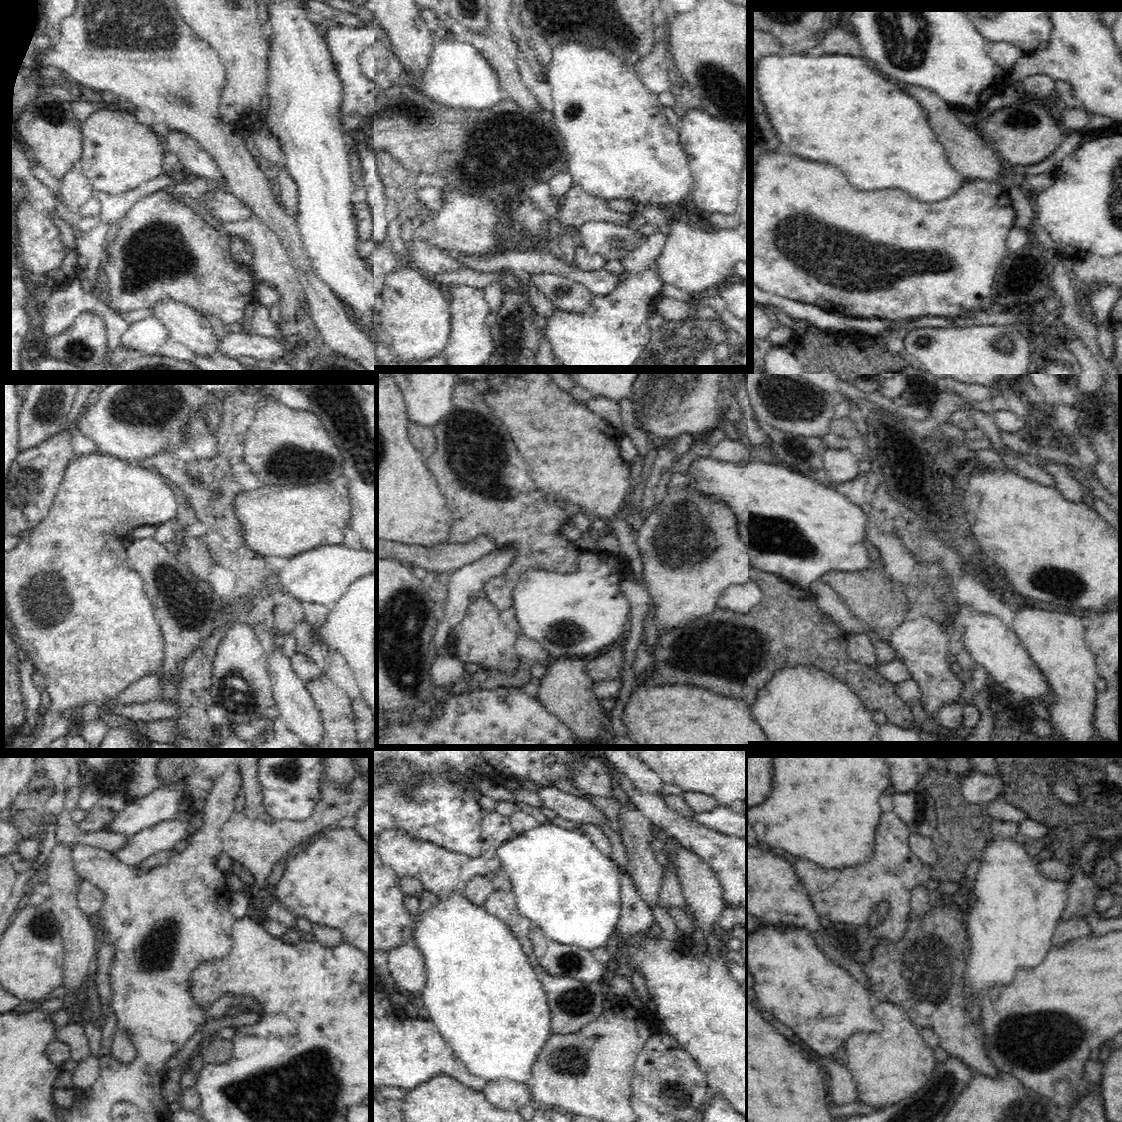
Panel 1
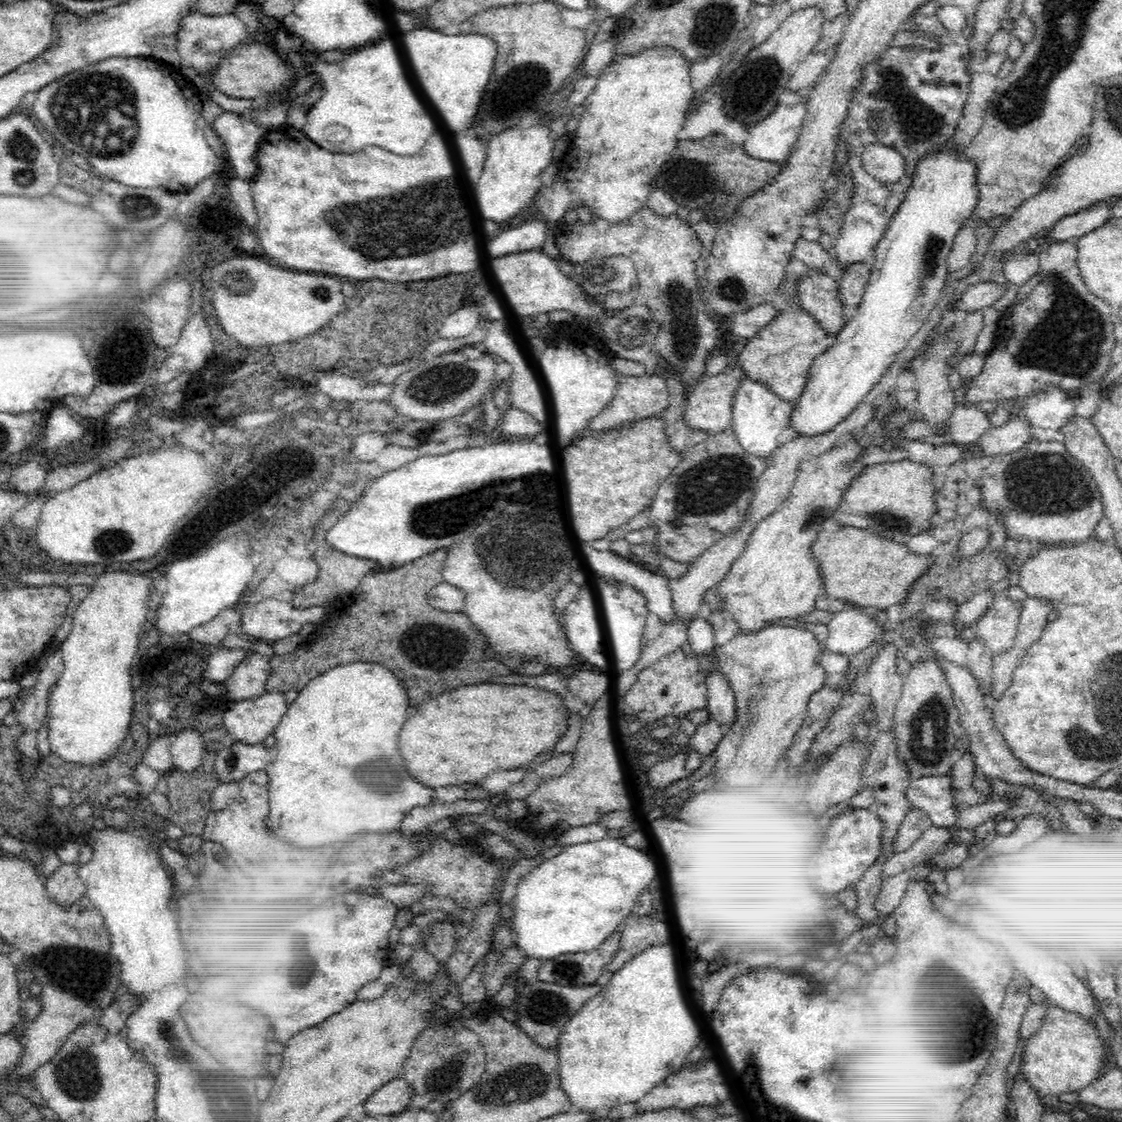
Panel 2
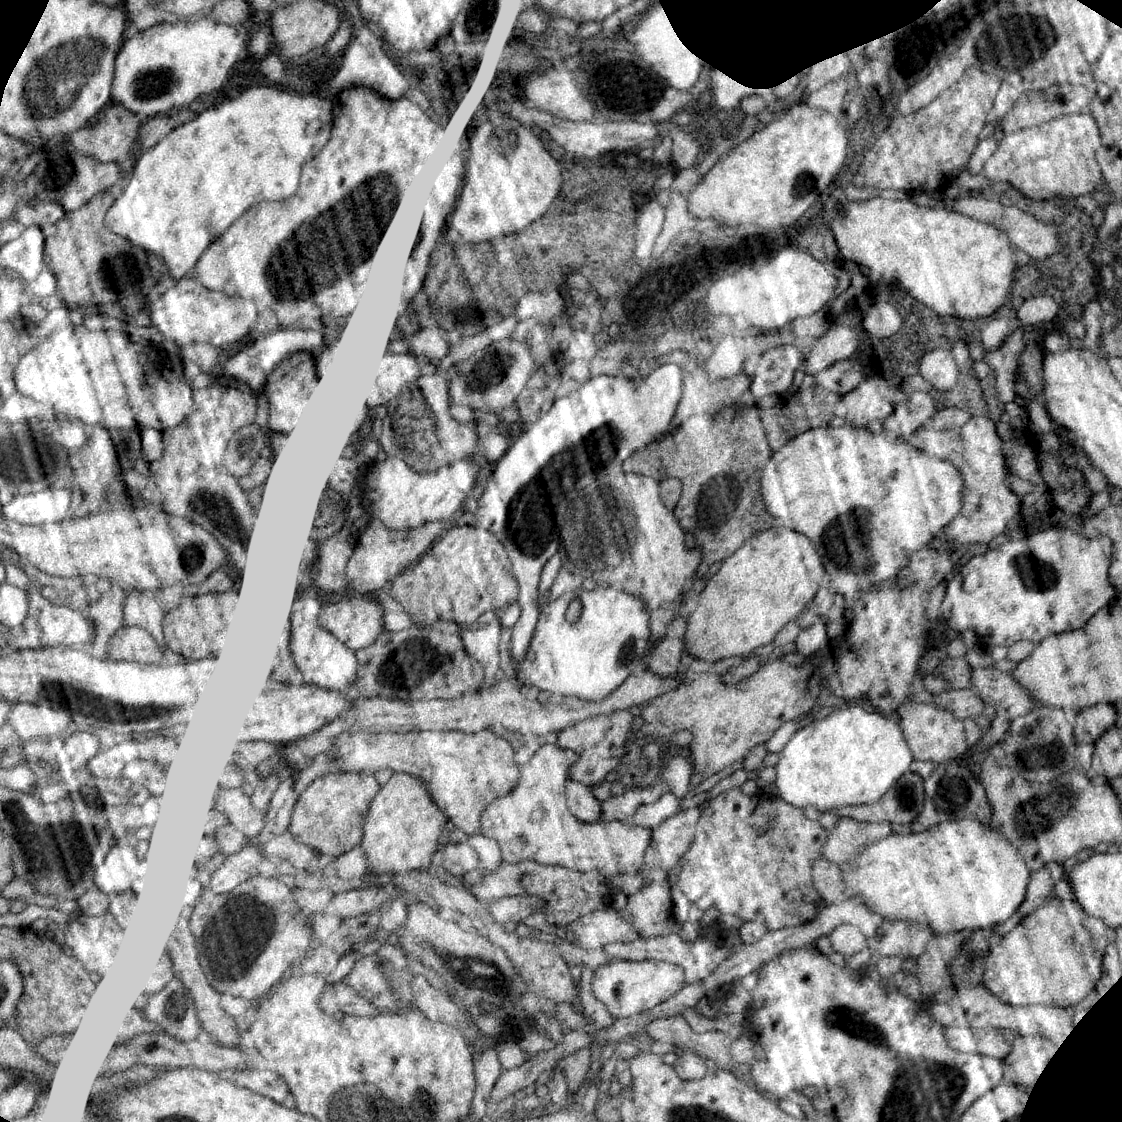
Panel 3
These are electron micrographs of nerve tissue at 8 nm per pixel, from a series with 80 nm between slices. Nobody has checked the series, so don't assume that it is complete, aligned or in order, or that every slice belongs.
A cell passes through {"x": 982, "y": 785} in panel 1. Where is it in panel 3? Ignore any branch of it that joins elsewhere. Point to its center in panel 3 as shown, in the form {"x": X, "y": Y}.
{"x": 942, "y": 370}

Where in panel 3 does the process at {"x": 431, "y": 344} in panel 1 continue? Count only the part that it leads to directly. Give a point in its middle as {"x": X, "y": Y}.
{"x": 194, "y": 626}

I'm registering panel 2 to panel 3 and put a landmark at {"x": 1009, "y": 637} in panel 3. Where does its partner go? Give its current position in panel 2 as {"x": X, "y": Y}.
{"x": 371, "y": 975}

